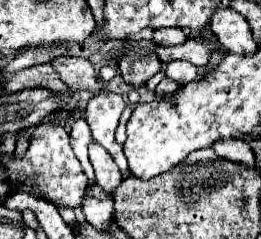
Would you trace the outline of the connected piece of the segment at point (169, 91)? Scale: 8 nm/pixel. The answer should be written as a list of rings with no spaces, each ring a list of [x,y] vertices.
[[[163,77],[163,79],[161,79],[161,83],[157,85],[155,97],[157,97],[157,99],[161,99],[161,97],[167,97],[167,95],[173,95],[177,89],[179,89],[179,85],[177,85],[173,79]]]

